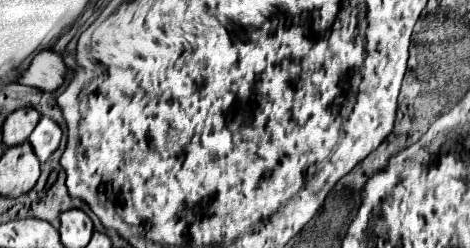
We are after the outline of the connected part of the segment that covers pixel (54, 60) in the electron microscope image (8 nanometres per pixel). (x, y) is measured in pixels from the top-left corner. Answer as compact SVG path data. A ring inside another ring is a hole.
M40 51L32 59L30 67L16 79L16 83L48 93L48 91L56 91L62 85L64 71L66 71L66 67L64 67L62 57L58 53Z

